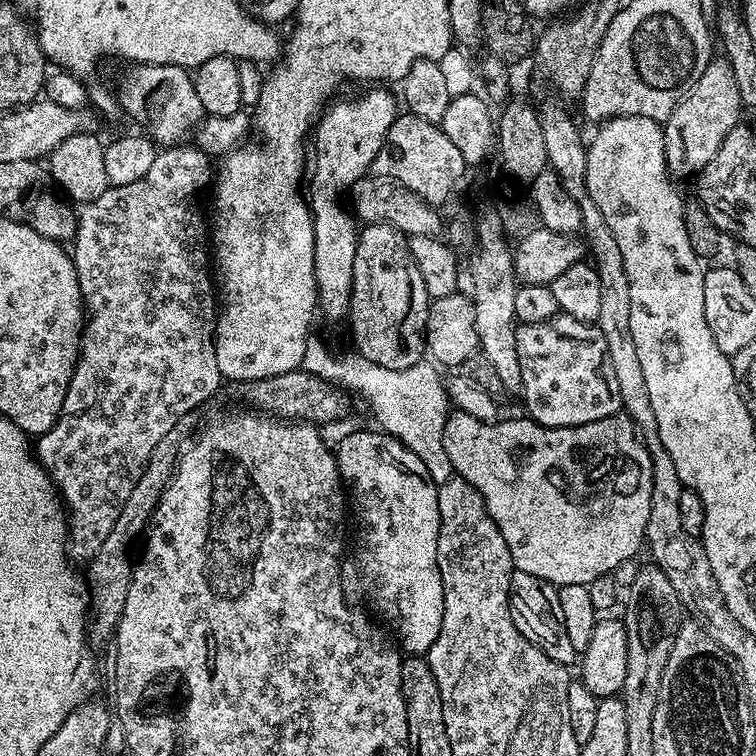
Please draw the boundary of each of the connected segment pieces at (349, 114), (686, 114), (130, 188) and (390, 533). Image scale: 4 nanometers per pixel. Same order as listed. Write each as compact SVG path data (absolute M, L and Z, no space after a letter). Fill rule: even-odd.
M372 86L368 93L365 94L361 100L340 100L337 99L335 102L329 103L324 109L324 115L320 117L318 123L314 128L314 140L316 136L316 169L311 169L310 180L312 176L312 185L307 185L306 188L306 199L312 209L312 226L314 228L314 278L316 279L316 294L318 297L318 308L321 313L325 312L332 320L344 320L348 315L348 303L352 297L352 279L354 278L354 254L356 253L356 237L358 235L358 221L351 211L340 201L340 195L347 193L351 189L354 182L358 182L362 177L369 175L370 169L376 163L376 156L382 150L385 140L388 138L388 131L390 126L396 121L398 115L398 100L391 96L387 92L387 87L384 86Z
M712 59L706 70L702 70L702 78L698 78L698 82L684 95L682 102L678 102L670 118L663 121L664 153L669 173L676 178L679 176L692 178L699 174L706 166L706 162L710 162L710 158L718 154L718 146L726 142L726 134L730 134L730 130L734 130L741 123L740 112L742 113L742 105L738 94L738 82L734 82L734 70L728 65L727 59Z
M164 146L159 149L142 178L130 182L128 186L109 186L98 198L79 209L76 222L76 238L70 248L72 261L76 264L76 273L80 283L80 292L84 295L86 319L84 331L80 337L80 353L72 371L72 377L66 390L66 398L62 402L59 418L50 430L43 432L35 441L34 451L40 465L48 471L50 478L60 491L60 498L66 509L66 536L72 540L72 548L83 558L91 558L96 551L110 538L110 529L118 522L118 514L122 514L122 506L126 506L126 498L130 498L138 478L146 470L146 462L150 462L150 454L154 454L154 446L170 434L176 425L185 419L187 412L204 404L222 385L222 377L218 370L218 354L216 353L216 317L218 315L218 296L214 291L214 276L210 271L210 224L200 213L200 191L211 185L214 180L214 164L201 148L195 146Z
M357 430L335 449L340 479L350 489L351 499L352 496L356 499L360 518L358 528L361 531L353 550L351 547L342 562L344 591L352 598L361 596L385 625L396 627L395 639L405 653L427 654L430 646L434 646L434 638L438 638L444 609L441 570L437 562L440 533L437 485L430 481L426 466L416 453L399 439L383 431L375 431Z

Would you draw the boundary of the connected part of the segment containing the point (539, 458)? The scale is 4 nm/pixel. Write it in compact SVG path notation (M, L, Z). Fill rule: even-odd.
M452 410L448 414L448 421L445 426L444 444L446 453L452 456L453 470L455 475L461 480L470 482L470 486L474 486L482 494L486 502L488 513L498 526L498 530L502 530L502 538L506 538L506 546L510 546L510 554L512 555L512 567L517 572L525 572L526 574L534 574L534 578L542 578L546 582L555 584L557 586L562 584L590 584L594 582L600 575L608 573L615 573L616 568L620 568L632 555L635 554L639 548L645 547L646 541L644 535L646 534L646 522L650 522L650 496L652 494L652 487L654 486L654 478L652 477L652 455L648 453L648 447L645 446L644 441L640 439L640 433L636 431L634 422L628 417L627 412L621 410L614 416L607 416L606 418L598 418L598 422L586 422L586 426L570 426L569 428L547 428L538 423L534 419L523 418L524 420L507 420L501 418L491 424L482 422L478 418L474 418L470 414L461 412L459 410Z

